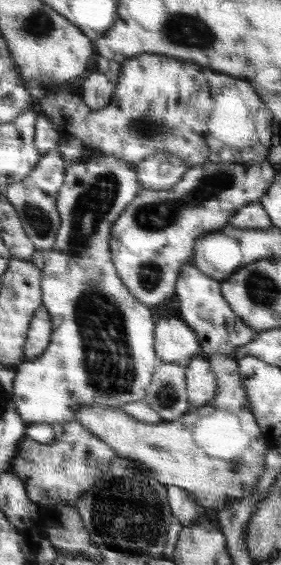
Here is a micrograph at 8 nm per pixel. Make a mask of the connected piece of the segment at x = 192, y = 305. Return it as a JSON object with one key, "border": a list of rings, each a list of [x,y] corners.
{"border":[[[184,264],[183,269],[181,269],[181,276],[177,284],[177,300],[179,301],[179,317],[196,333],[200,347],[203,349],[201,354],[205,354],[207,357],[213,353],[235,356],[235,349],[252,342],[257,334],[254,328],[244,324],[241,316],[231,309],[221,293],[221,282],[200,272],[194,264]]]}

